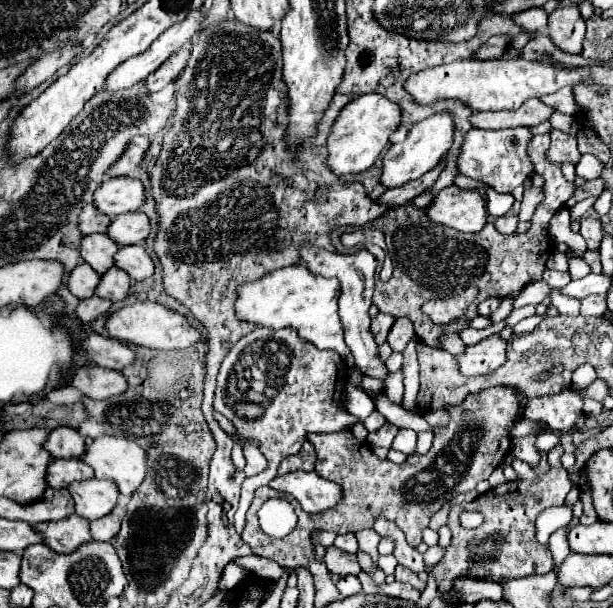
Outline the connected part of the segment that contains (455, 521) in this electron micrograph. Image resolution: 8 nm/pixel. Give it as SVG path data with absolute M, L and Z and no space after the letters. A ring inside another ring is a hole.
M561 444L549 450L547 454L549 472L543 474L539 482L523 482L523 480L505 482L477 496L473 502L455 504L451 508L447 526L453 532L453 540L441 562L433 568L439 588L449 588L449 584L453 584L453 580L463 576L465 572L473 572L473 576L513 576L513 578L551 572L553 558L551 552L535 540L535 520L537 514L541 514L545 508L563 504L565 496L571 490L571 480L565 468L561 466L561 454L563 454ZM463 510L483 512L485 514L483 526L479 526L477 530L463 530L459 526L459 514Z

